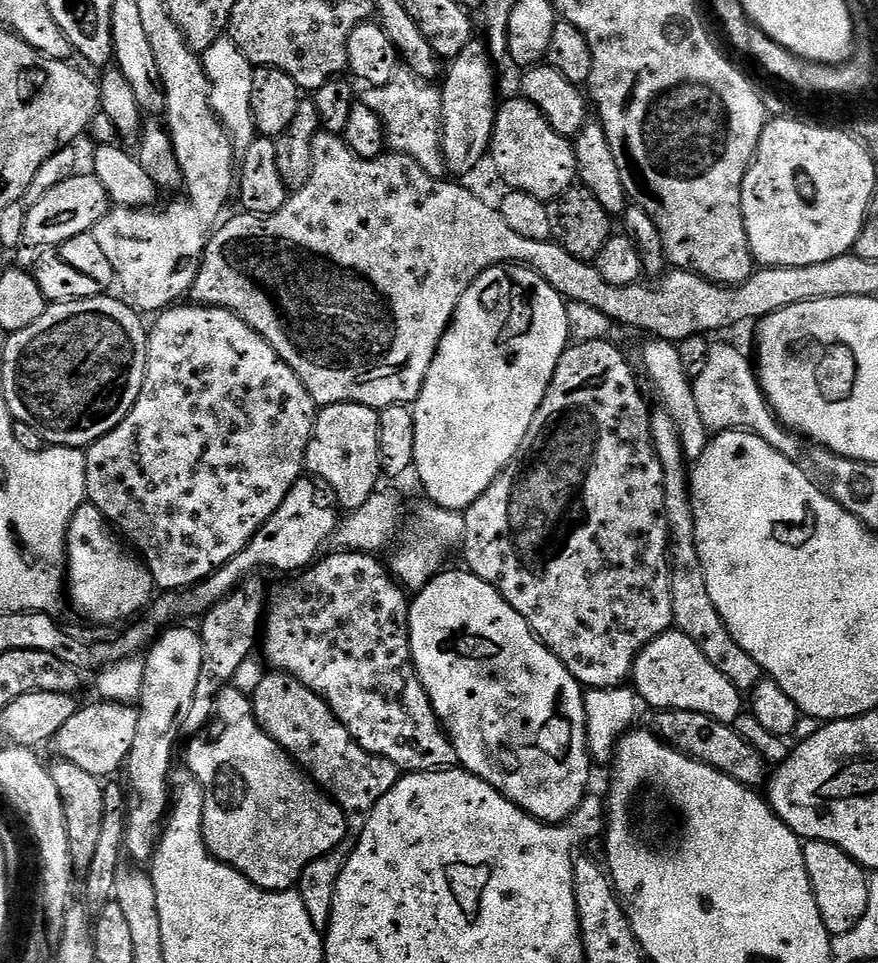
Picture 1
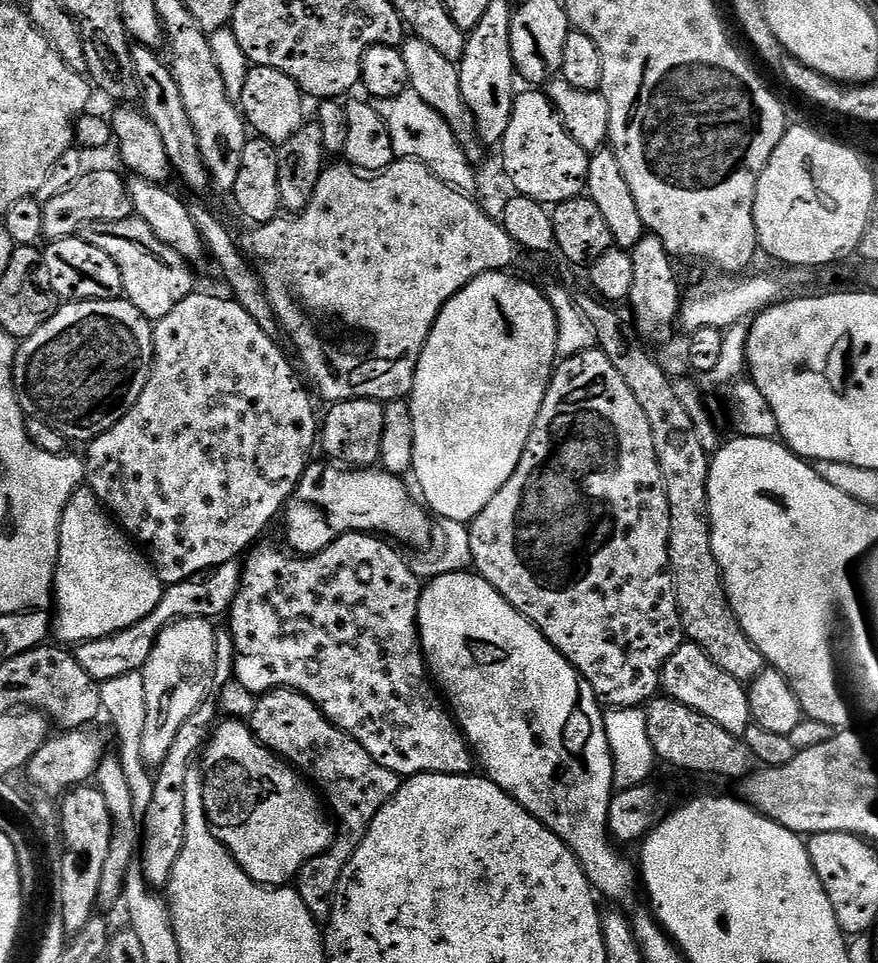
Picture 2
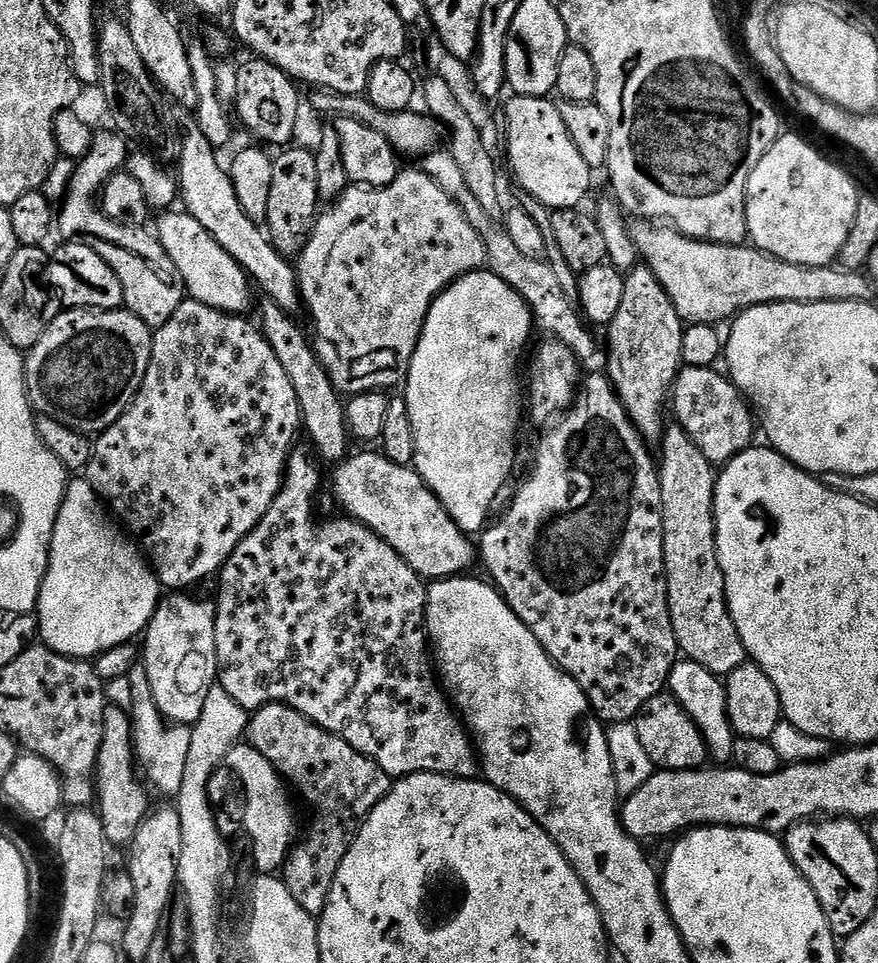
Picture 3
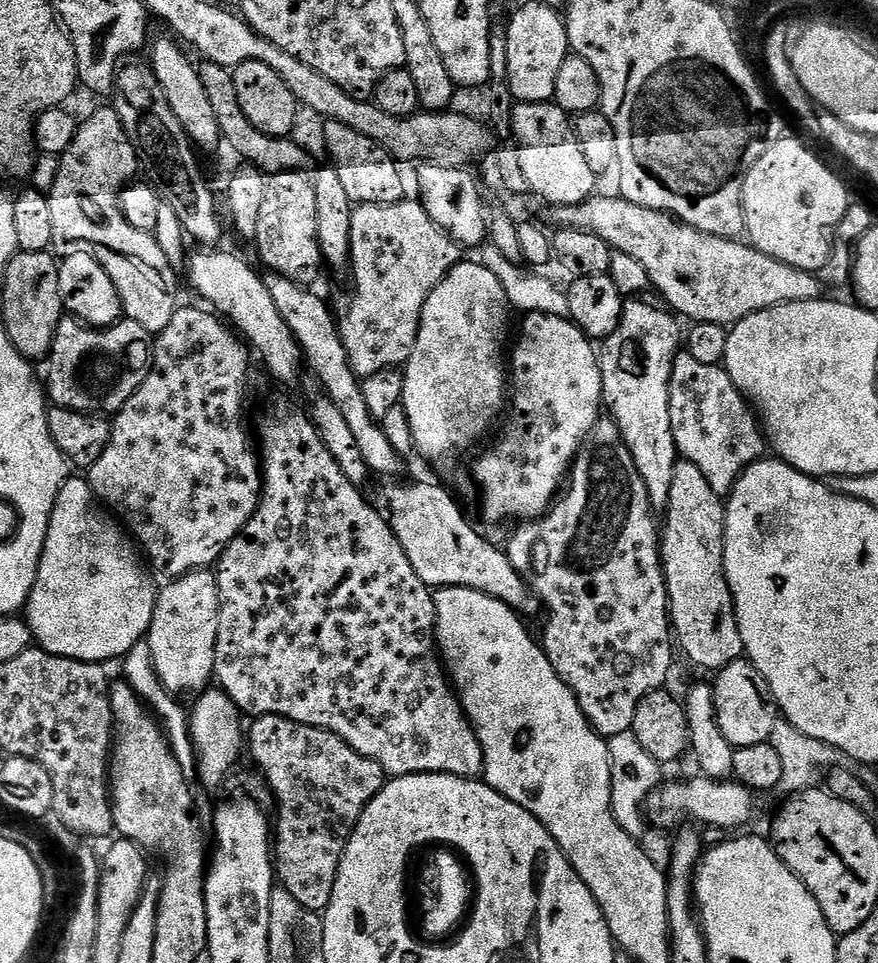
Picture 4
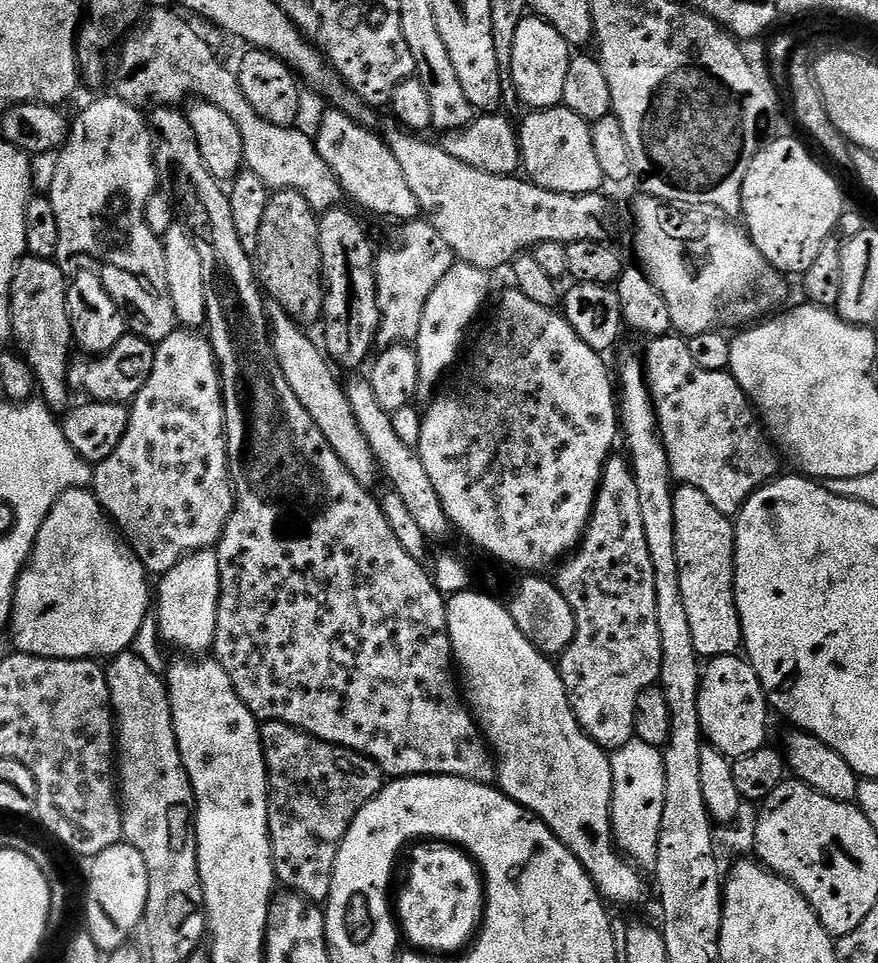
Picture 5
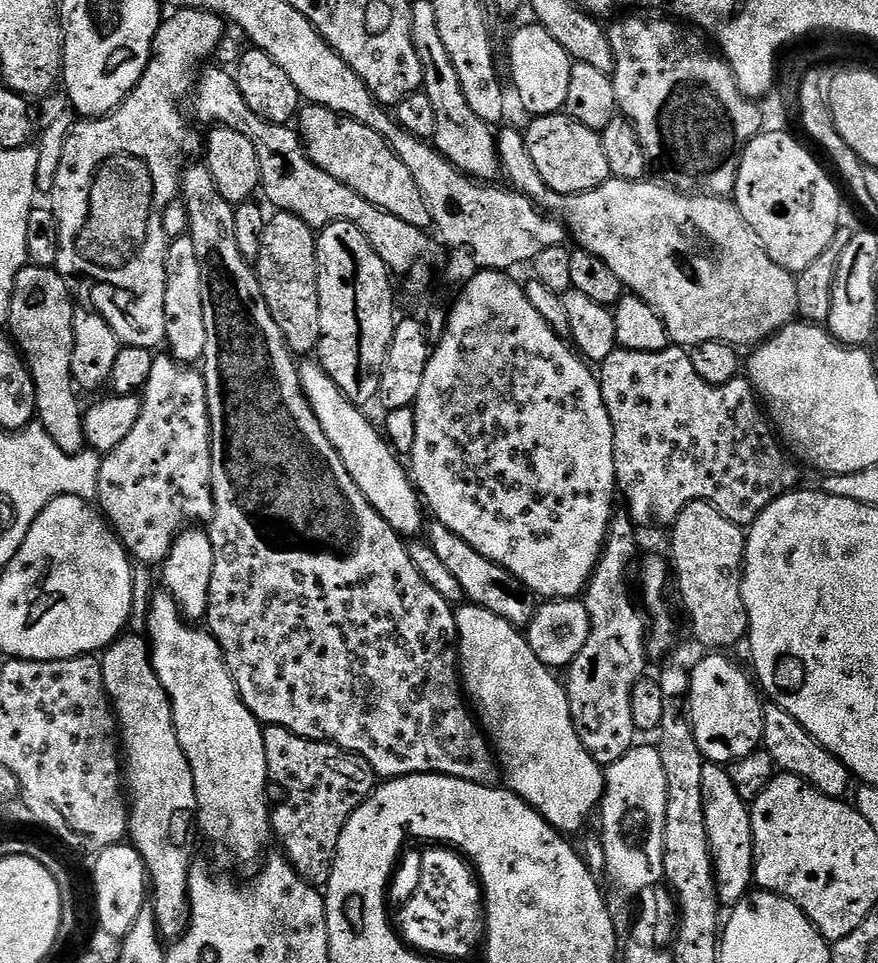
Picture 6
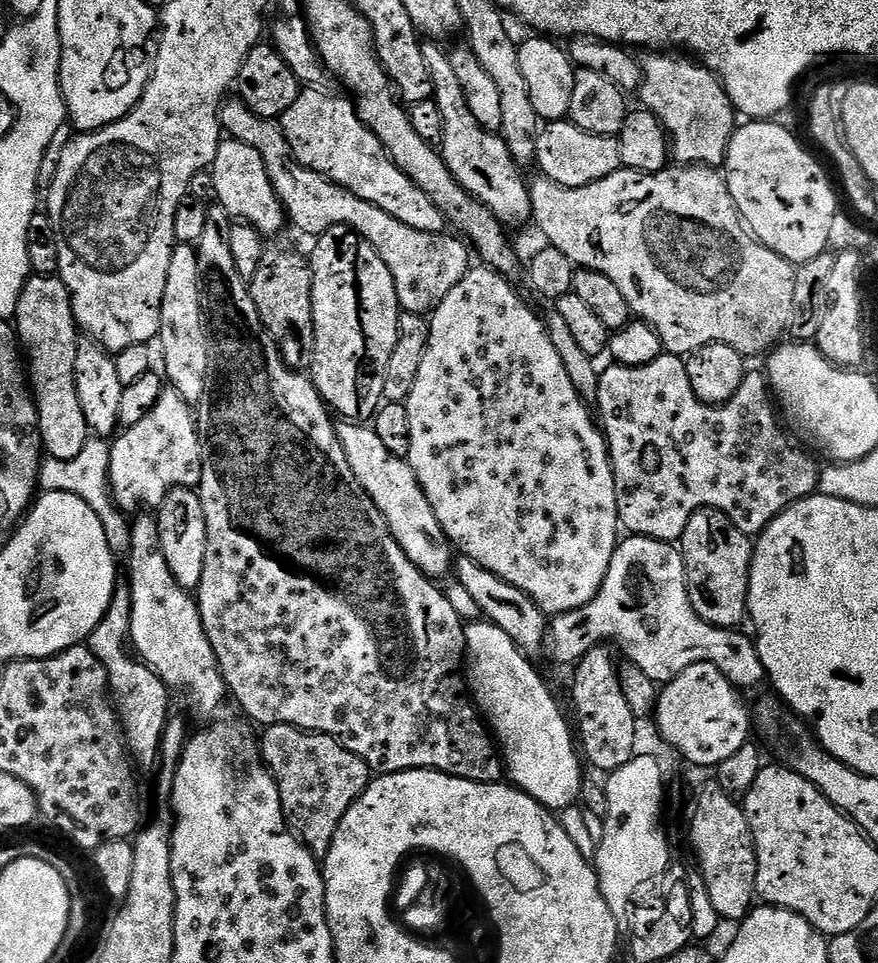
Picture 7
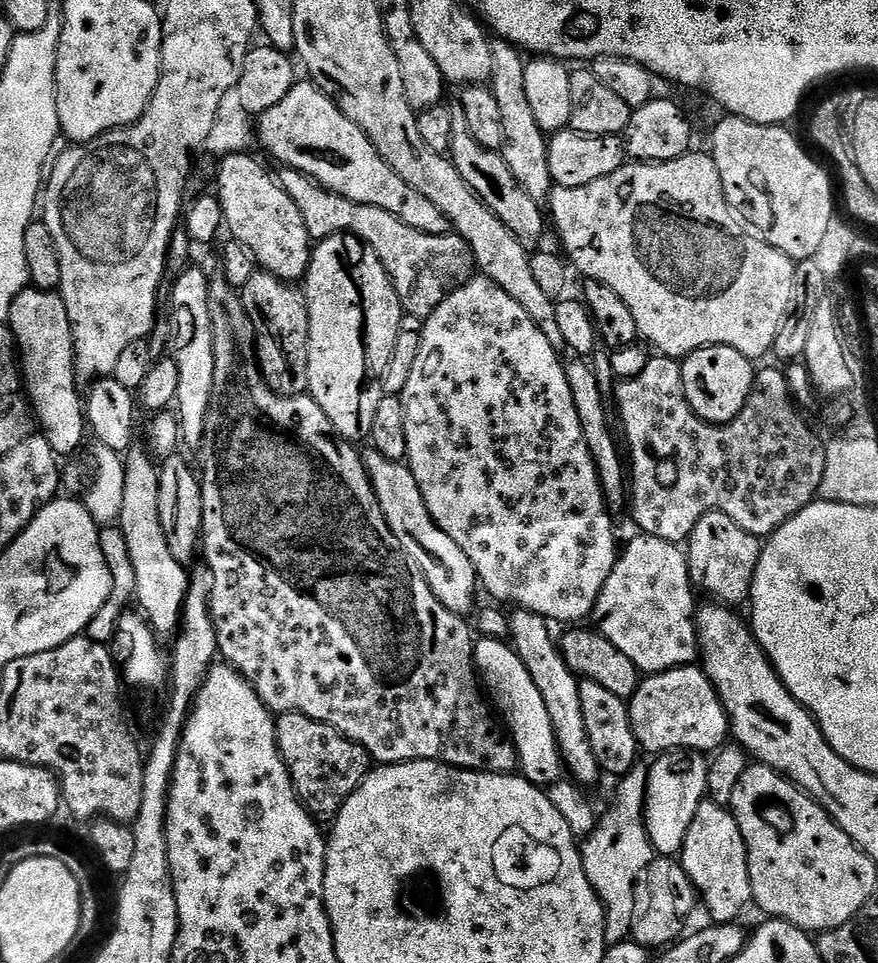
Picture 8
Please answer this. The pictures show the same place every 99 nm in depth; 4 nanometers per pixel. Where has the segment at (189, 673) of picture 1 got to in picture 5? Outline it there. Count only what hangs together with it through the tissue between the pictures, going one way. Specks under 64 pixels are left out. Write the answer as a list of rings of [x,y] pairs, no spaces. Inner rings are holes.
[[[215,551],[189,552],[168,572],[159,577],[160,585],[154,588],[154,613],[160,629],[160,639],[165,645],[173,644],[180,654],[204,654],[216,643],[218,626],[218,598],[220,597],[220,575]]]

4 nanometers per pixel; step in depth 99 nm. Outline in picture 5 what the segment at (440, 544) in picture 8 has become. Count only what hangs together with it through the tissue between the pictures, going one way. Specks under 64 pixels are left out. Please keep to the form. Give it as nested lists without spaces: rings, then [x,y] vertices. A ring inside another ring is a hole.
[[[269,307],[267,314],[272,352],[276,356],[282,374],[286,374],[286,382],[290,382],[290,390],[294,390],[298,402],[302,402],[302,406],[306,406],[306,414],[310,414],[310,418],[314,418],[318,430],[322,430],[326,442],[330,442],[330,446],[334,450],[334,454],[338,454],[342,466],[346,466],[346,470],[350,470],[350,474],[354,474],[357,482],[365,486],[372,486],[376,476],[378,480],[378,465],[374,458],[374,450],[370,450],[366,438],[362,438],[362,432],[358,430],[358,422],[348,405],[348,393],[345,387],[336,381],[329,357],[322,351],[321,345],[317,341],[316,345],[304,333],[307,331],[285,314],[281,308]]]

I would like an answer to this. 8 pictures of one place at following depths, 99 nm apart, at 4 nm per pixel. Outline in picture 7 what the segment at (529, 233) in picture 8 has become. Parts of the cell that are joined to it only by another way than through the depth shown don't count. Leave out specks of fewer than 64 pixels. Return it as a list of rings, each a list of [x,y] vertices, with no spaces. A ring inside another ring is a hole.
[[[431,38],[422,43],[422,58],[426,58],[426,70],[434,82],[434,99],[442,114],[444,137],[438,146],[450,174],[467,192],[487,206],[500,219],[501,224],[524,224],[532,220],[532,189],[529,181],[524,181],[521,165],[510,154],[504,137],[486,130],[474,118],[470,105],[466,103],[466,90],[450,66],[450,55],[444,52],[445,45]]]

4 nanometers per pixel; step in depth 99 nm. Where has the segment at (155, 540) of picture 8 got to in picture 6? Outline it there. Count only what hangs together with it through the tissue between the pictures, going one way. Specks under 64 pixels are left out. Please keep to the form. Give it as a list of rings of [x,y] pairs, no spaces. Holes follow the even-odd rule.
[[[166,590],[152,593],[146,639],[154,670],[172,703],[178,742],[194,774],[199,831],[201,828],[230,855],[259,861],[268,836],[270,840],[270,777],[264,728],[242,702],[211,632],[185,620]]]

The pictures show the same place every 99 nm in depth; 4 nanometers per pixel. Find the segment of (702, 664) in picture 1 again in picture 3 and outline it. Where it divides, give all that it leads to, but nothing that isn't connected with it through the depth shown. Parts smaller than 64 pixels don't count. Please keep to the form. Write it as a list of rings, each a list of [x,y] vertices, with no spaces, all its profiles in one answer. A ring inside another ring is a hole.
[[[680,658],[672,667],[672,673],[668,675],[666,688],[698,726],[698,730],[704,736],[704,741],[708,744],[709,757],[717,765],[727,765],[732,759],[734,742],[738,737],[730,722],[728,689],[725,681],[715,676],[710,670],[706,670],[706,666],[687,658]]]

